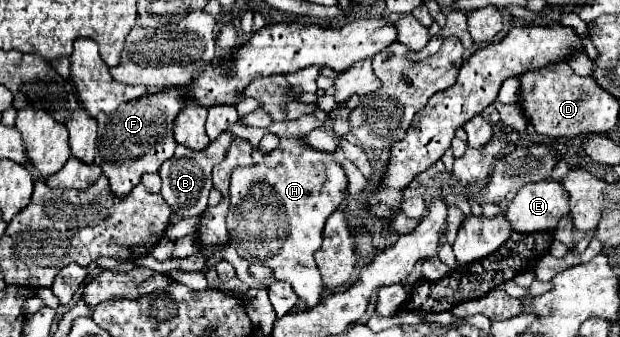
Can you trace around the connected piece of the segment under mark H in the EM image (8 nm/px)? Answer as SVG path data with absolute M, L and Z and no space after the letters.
M280 137L280 143L274 151L264 155L264 161L236 167L230 179L230 209L226 215L230 243L236 247L238 255L248 263L264 263L272 267L274 279L288 281L294 293L308 305L314 307L322 299L322 277L314 263L314 251L322 243L322 229L330 213L334 213L346 197L348 177L342 165L334 159L332 153L312 149L302 141L302 137Z

